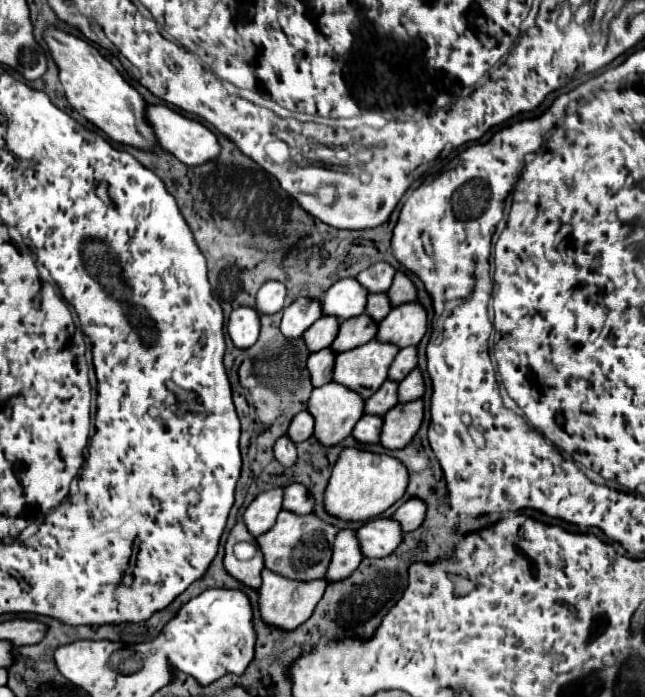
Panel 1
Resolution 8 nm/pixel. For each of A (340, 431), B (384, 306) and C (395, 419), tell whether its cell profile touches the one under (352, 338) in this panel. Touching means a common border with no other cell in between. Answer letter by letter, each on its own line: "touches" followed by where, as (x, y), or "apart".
A: apart
B: touches (371, 317)
C: apart

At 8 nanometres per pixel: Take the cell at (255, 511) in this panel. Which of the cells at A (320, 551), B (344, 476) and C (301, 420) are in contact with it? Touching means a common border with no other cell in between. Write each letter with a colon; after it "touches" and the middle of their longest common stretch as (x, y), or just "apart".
A: touches (271, 527)
B: apart
C: apart

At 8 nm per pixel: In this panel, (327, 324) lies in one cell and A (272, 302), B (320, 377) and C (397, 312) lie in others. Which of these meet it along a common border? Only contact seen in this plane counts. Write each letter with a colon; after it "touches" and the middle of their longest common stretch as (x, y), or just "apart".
A: apart
B: touches (321, 349)
C: apart

